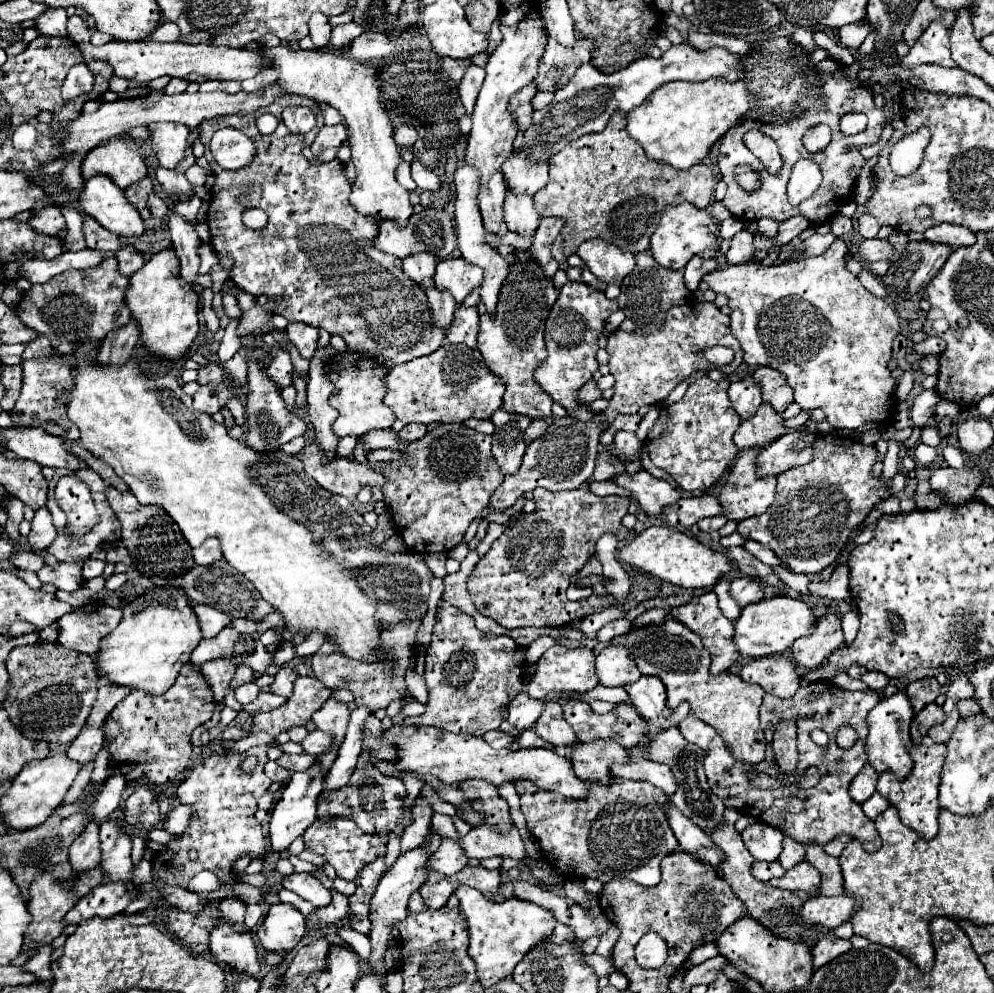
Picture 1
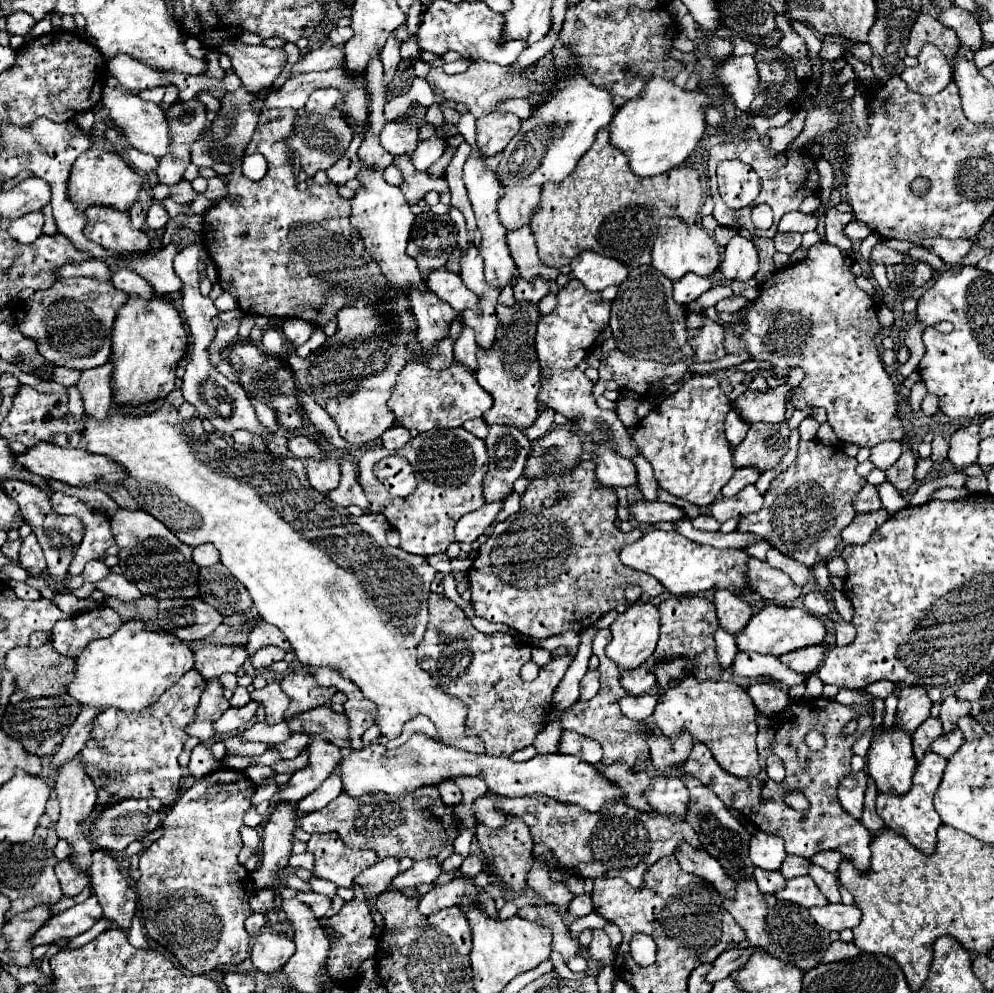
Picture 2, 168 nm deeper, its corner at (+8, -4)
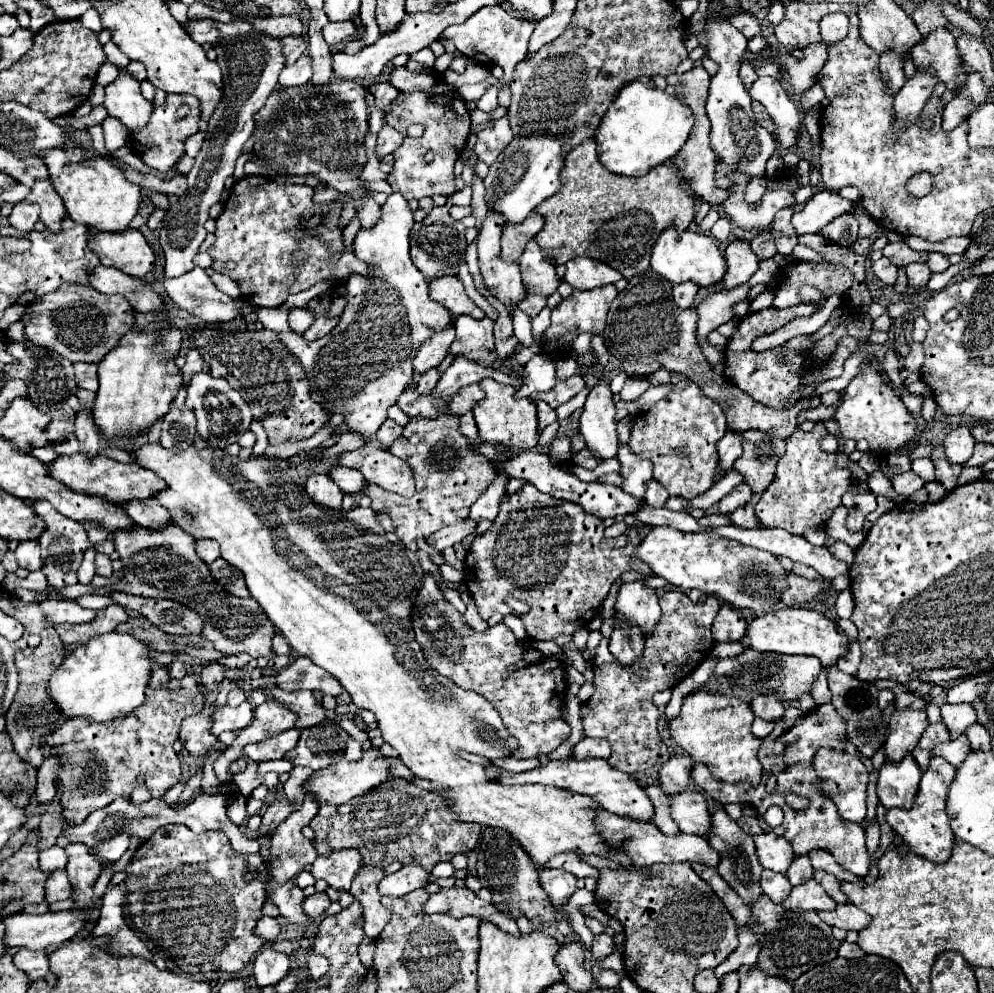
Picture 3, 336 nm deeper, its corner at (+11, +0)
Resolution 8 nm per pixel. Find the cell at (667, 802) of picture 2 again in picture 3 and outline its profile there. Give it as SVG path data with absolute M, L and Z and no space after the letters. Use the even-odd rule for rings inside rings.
M684 789L682 793L668 795L668 799L670 799L672 819L682 833L704 835L710 829L708 803L706 803L706 797L702 793Z

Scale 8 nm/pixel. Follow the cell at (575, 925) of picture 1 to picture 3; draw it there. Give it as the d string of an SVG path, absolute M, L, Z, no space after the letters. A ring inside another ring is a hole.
M600 933L594 937L594 945L592 945L592 955L594 957L602 957L602 955L610 955L614 951L614 941L610 935Z

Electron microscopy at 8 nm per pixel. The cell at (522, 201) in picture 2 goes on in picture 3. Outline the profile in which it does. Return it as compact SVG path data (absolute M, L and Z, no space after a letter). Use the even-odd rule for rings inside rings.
M532 211L524 223L506 223L502 231L502 257L506 261L518 261L526 241L534 237L542 227L544 217L540 217L536 211Z

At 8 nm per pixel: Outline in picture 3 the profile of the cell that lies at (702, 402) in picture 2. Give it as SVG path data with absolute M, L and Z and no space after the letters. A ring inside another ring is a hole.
M682 379L666 399L636 415L628 445L634 453L654 463L654 479L660 481L670 495L692 499L706 493L712 483L716 483L720 461L716 443L724 437L726 429L728 425L722 407L700 393L696 383Z

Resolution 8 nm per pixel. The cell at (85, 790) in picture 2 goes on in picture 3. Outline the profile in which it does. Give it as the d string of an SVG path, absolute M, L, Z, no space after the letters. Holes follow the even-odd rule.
M68 843L66 855L68 855L66 871L76 895L74 909L88 907L92 899L92 887L100 877L100 861L84 843Z

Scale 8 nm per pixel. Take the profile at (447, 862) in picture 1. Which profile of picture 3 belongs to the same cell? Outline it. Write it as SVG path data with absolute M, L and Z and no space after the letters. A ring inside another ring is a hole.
M416 863L404 865L400 871L384 875L384 879L378 885L380 895L392 895L392 897L402 897L414 889L424 887L428 881L428 873L424 867L418 867Z

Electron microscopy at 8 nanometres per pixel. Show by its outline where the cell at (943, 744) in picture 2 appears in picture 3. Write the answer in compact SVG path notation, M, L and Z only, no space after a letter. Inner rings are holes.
M960 735L958 739L952 739L952 741L948 741L948 743L938 743L938 745L932 749L932 755L940 755L940 757L944 757L950 765L958 767L958 765L964 761L964 757L968 755L968 751L970 751L970 743L968 743L966 735Z

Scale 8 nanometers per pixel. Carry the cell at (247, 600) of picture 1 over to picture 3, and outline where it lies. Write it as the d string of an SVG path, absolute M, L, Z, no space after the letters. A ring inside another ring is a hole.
M216 559L212 565L208 565L212 577L224 587L224 591L228 591L230 595L236 597L248 597L248 589L244 583L244 577L240 571L236 571L236 567L232 567L230 563L226 563L224 559Z

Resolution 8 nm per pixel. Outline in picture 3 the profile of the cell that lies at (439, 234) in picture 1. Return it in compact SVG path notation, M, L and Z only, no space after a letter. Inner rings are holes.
M434 207L430 213L436 213L436 219L440 219L440 225L438 223L426 225L424 221L420 221L420 223L414 223L410 233L410 257L414 265L424 273L426 279L444 275L452 263L458 263L462 259L468 245L464 237L464 225L452 219L452 215L448 213L448 207Z

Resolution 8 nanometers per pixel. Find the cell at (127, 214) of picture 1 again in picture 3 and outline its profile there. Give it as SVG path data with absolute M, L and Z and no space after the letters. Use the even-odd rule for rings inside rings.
M126 229L120 233L90 231L88 247L100 257L102 265L120 269L132 277L144 277L154 263L154 253L140 231Z

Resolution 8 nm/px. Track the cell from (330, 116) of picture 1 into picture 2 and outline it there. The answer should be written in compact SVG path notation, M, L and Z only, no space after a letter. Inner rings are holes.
M321 89L321 91L313 91L311 97L307 99L305 109L309 113L329 113L331 107L335 107L337 103L343 101L343 93L337 89Z

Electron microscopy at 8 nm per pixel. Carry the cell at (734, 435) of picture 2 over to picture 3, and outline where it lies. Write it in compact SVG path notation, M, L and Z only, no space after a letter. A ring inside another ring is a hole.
M728 429L726 435L718 441L716 449L718 449L718 455L720 455L718 477L722 477L726 471L732 469L732 463L736 461L736 457L742 455L742 435L738 431Z

